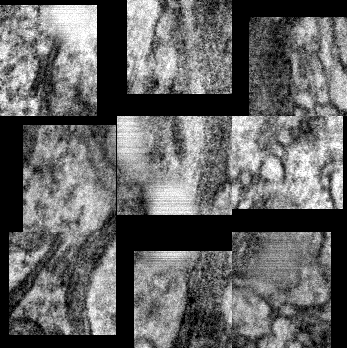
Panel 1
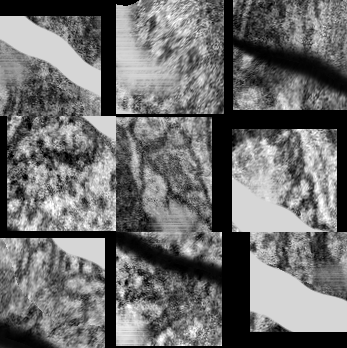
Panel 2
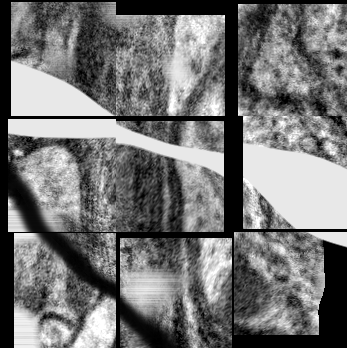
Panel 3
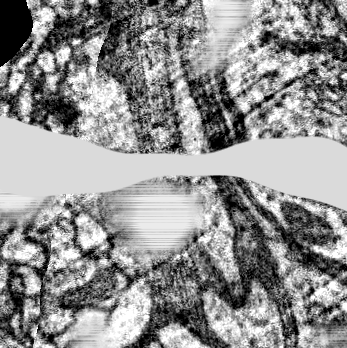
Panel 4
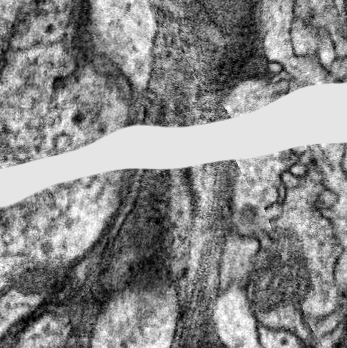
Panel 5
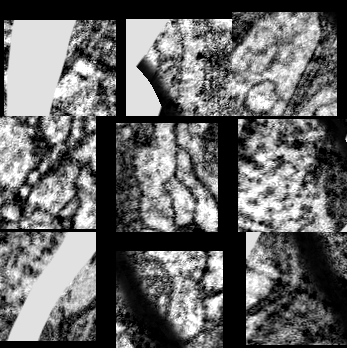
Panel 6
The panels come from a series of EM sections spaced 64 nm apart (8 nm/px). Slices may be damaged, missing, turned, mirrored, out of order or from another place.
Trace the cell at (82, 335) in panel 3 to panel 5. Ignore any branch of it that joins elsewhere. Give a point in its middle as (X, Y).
(238, 330)

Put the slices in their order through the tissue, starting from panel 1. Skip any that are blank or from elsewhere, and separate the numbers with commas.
1, 6, 5, 2, 3, 4

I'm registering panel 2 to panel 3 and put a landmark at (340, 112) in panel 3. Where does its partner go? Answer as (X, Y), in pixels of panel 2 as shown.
(12, 165)

